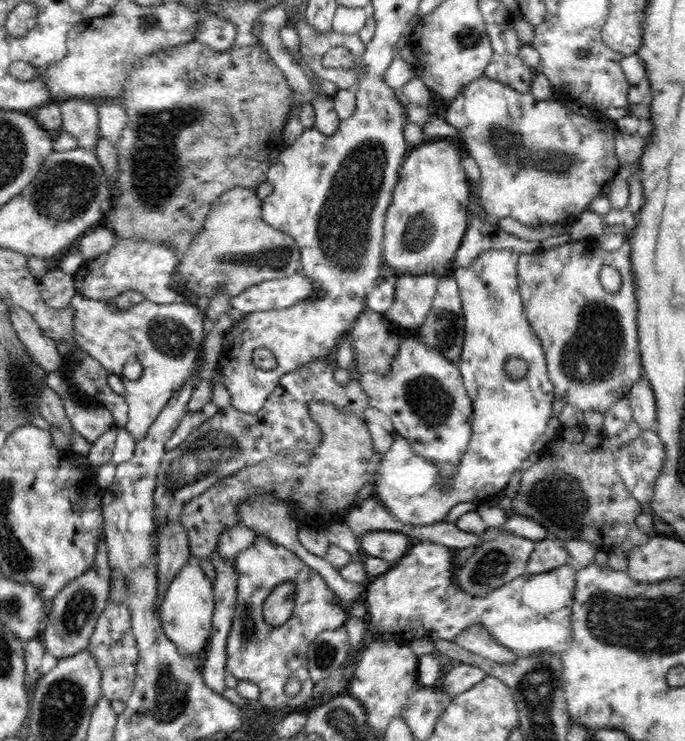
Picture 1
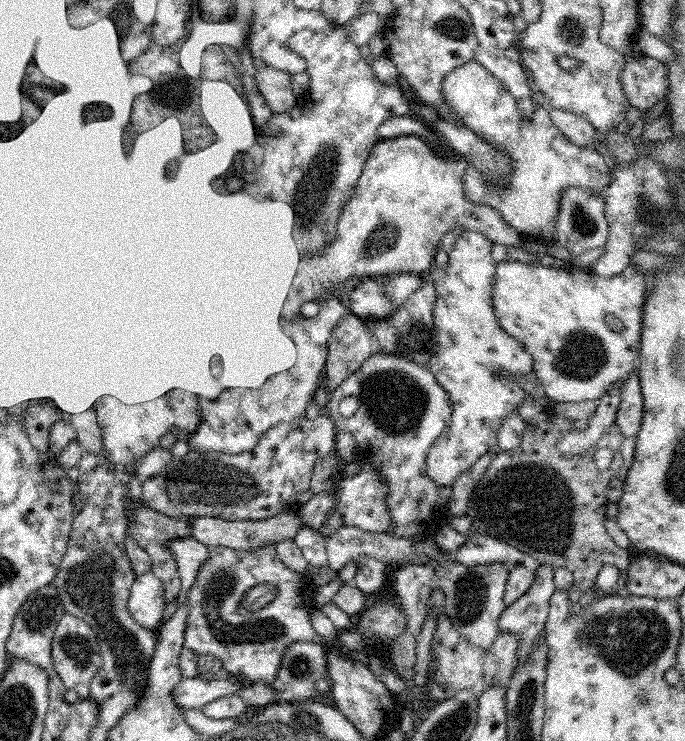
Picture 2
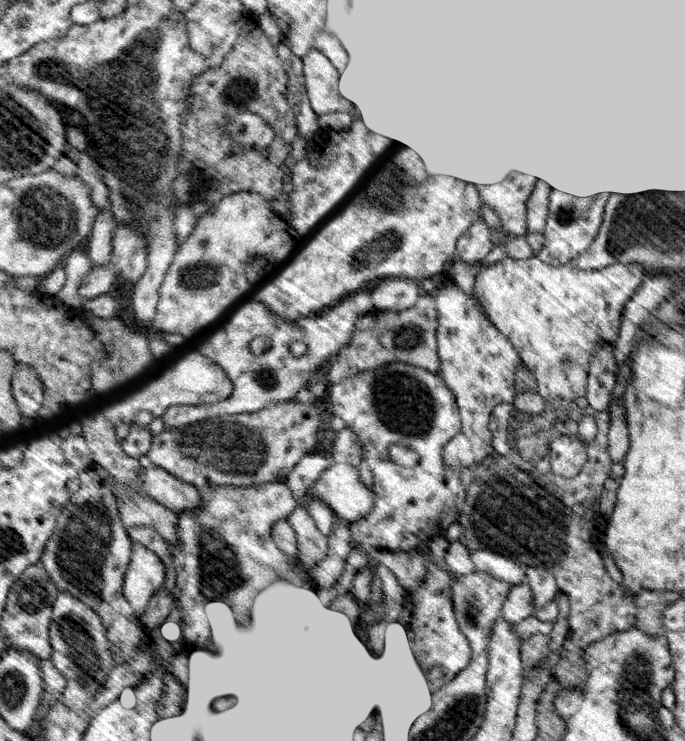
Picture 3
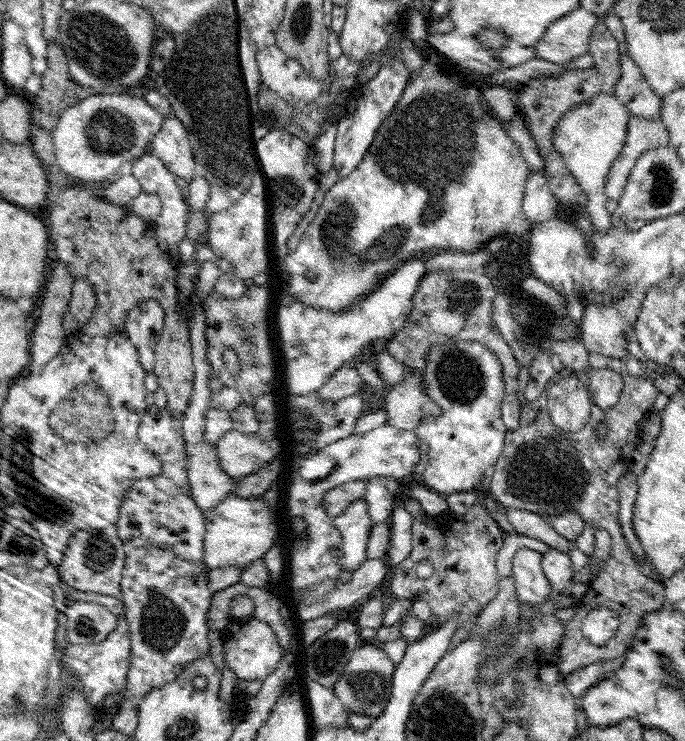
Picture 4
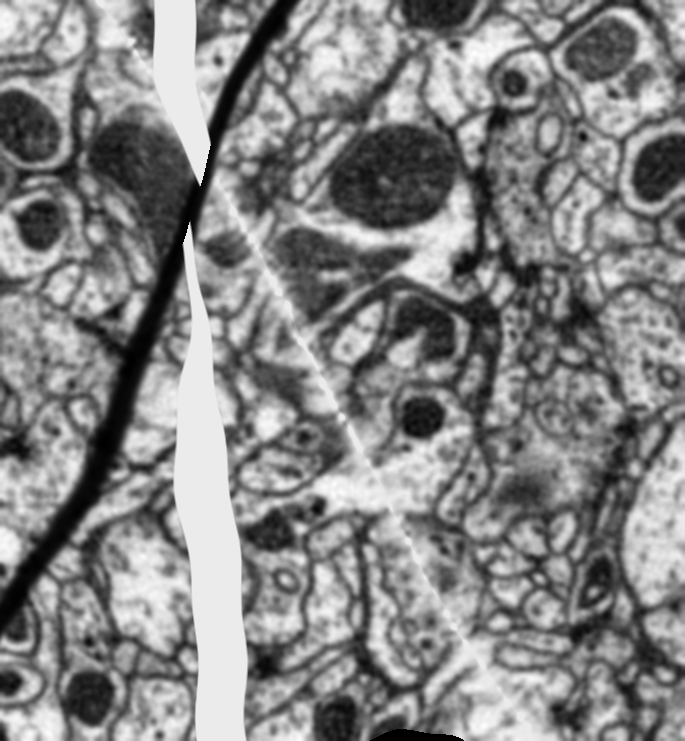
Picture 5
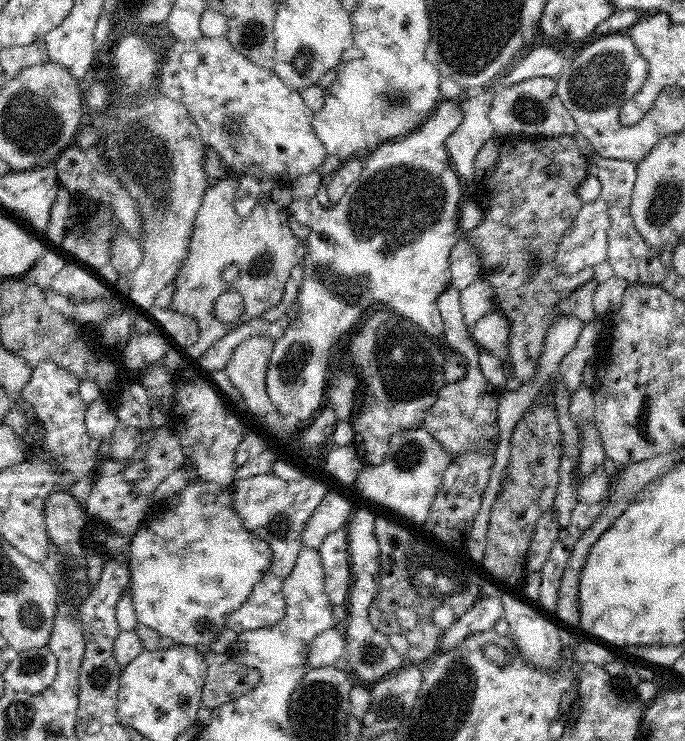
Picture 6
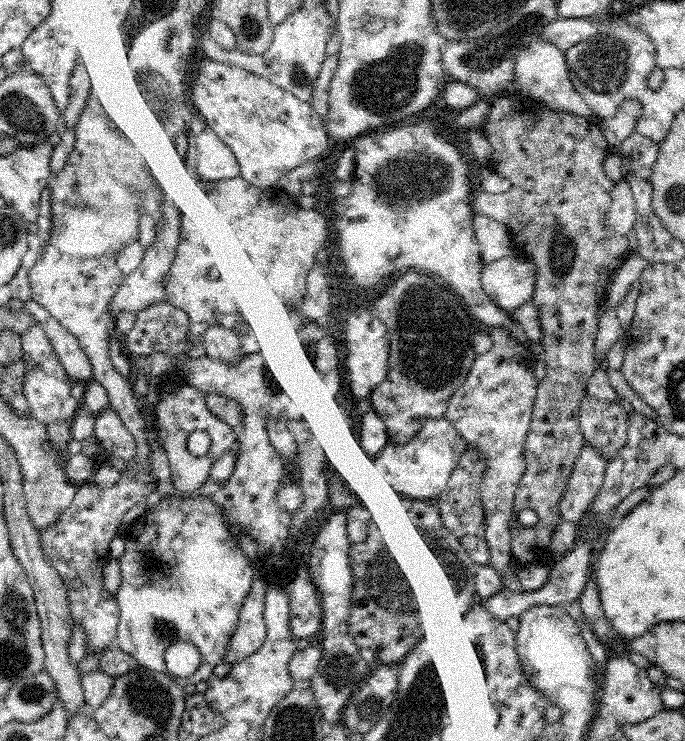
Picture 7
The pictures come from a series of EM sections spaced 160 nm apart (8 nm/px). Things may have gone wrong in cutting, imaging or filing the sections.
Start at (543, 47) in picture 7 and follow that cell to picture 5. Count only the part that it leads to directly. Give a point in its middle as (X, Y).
(518, 82)

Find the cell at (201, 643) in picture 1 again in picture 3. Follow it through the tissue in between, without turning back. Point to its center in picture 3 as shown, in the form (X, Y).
(147, 574)

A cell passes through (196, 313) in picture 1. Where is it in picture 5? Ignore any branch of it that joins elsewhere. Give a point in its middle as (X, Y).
(152, 404)

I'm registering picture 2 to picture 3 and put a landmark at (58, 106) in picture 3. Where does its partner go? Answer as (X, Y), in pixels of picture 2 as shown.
(42, 90)

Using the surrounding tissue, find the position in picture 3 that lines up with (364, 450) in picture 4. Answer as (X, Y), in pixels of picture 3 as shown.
(312, 484)

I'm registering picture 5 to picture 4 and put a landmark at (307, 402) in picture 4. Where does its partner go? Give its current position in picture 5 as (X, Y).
(281, 443)

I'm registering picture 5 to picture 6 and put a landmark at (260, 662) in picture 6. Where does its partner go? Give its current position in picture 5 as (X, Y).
(289, 682)

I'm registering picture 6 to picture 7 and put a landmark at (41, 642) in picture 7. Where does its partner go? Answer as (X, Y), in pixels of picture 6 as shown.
(55, 620)

